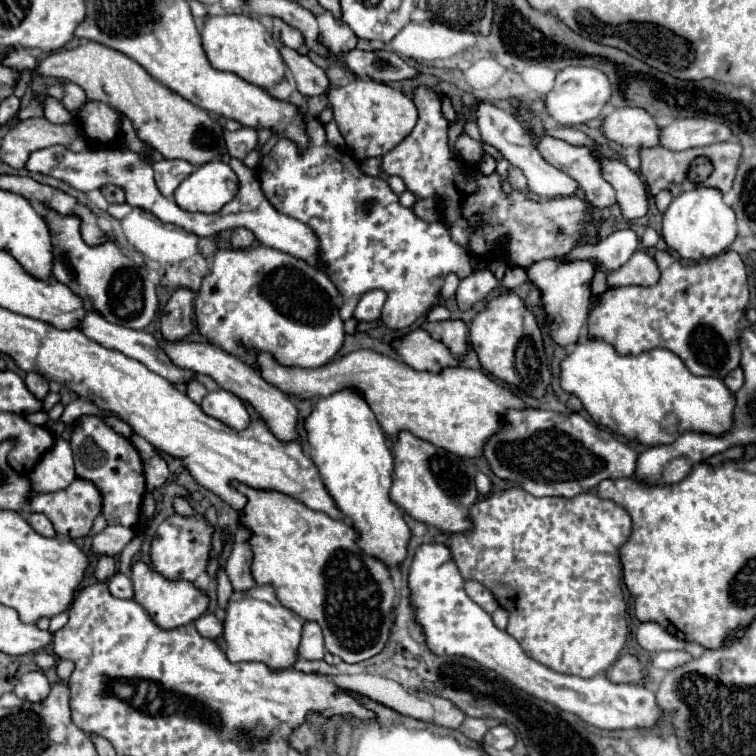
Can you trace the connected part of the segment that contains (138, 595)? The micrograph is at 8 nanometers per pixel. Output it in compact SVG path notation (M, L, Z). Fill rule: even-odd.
M137 560L131 566L131 582L135 588L135 602L139 602L149 612L149 616L157 622L157 626L161 626L165 630L197 620L201 614L205 614L205 610L209 606L209 596L203 590L195 588L193 582L167 580L163 574L155 572L155 568L151 564L145 564L143 560Z

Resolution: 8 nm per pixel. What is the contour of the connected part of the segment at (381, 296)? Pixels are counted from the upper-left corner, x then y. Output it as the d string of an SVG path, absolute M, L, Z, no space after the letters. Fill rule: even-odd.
M371 290L371 292L365 292L355 308L355 318L357 320L377 320L381 316L381 308L387 300L387 294L383 290Z

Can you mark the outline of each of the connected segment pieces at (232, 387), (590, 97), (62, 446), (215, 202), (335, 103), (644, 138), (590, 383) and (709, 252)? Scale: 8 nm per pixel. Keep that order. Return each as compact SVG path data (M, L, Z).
M163 342L161 346L165 350L165 354L181 368L191 370L193 374L207 374L211 376L223 390L239 396L241 400L249 402L255 412L261 416L261 420L267 424L267 428L271 428L271 432L275 432L275 436L279 436L279 440L295 440L299 442L299 432L297 432L297 408L295 404L289 400L287 394L283 394L279 388L267 384L259 372L255 368L251 368L249 364L243 364L243 360L239 360L237 356L231 356L229 352L223 352L221 348L213 348L211 344L197 344L197 342Z
M569 66L557 74L553 90L545 96L545 108L547 108L547 114L557 124L577 126L593 118L599 118L601 108L607 104L609 96L611 96L611 84L601 70L585 68L585 66Z
M59 438L51 450L39 460L35 470L29 474L31 492L45 494L65 490L75 480L74 458L69 442Z
M213 160L199 166L175 190L175 202L187 212L219 212L235 194L239 182L229 164Z
M357 78L347 86L331 88L327 96L333 108L335 124L345 138L347 152L351 152L351 156L359 162L367 158L381 158L391 152L399 140L405 140L411 134L411 128L419 118L415 102L409 96L369 78Z
M615 108L613 112L609 112L607 116L601 116L601 130L603 136L611 142L617 142L621 146L657 146L657 132L659 126L655 124L655 120L641 108Z
M585 340L561 362L561 388L577 396L589 416L627 440L641 442L647 446L671 444L679 438L679 432L707 432L711 436L723 436L731 428L731 412L735 410L735 396L713 376L695 376L687 370L677 354L665 348L647 350L637 356L619 356L613 346L599 340Z
M697 186L673 198L663 214L663 240L685 260L701 260L721 254L737 236L735 212L723 202L715 188Z

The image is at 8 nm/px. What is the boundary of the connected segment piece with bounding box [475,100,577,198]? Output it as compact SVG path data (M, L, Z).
M481 100L475 104L475 120L477 120L483 142L495 146L509 160L511 166L519 168L525 174L529 190L533 190L535 194L545 196L545 198L553 198L559 194L561 196L573 196L575 194L577 182L573 178L569 178L567 174L563 174L561 170L557 170L555 166L547 164L547 160L543 160L543 156L539 156L539 150L533 146L533 140L529 138L525 126L511 112L505 112L501 108L493 106L491 102Z

